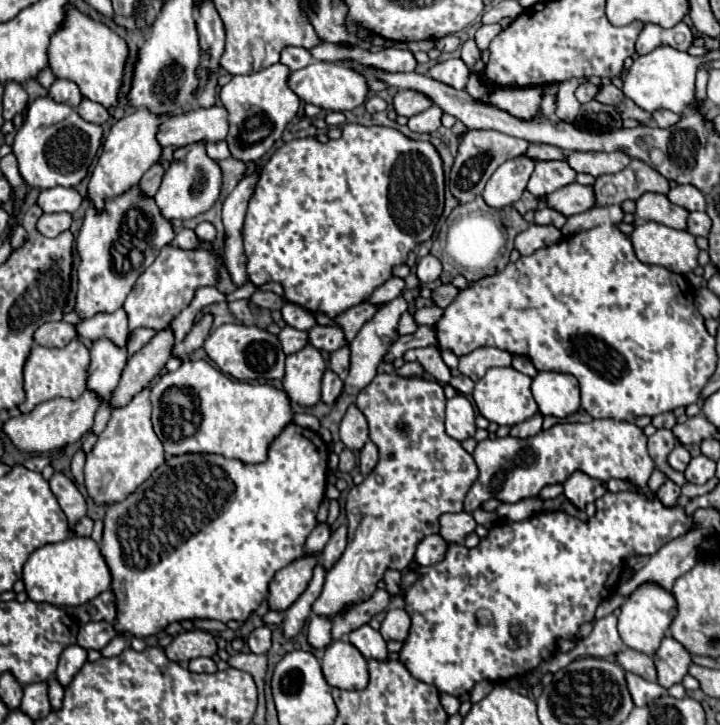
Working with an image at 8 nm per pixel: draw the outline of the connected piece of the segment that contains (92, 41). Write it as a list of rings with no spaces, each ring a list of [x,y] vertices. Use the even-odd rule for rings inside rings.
[[[65,5],[65,21],[59,31],[51,35],[47,59],[53,75],[73,81],[83,97],[97,101],[107,109],[117,103],[121,73],[127,59],[127,43],[107,25],[93,21],[89,15],[83,15],[71,5]]]

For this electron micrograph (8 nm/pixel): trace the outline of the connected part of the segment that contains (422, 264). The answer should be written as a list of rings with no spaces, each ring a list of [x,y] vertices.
[[[425,255],[417,261],[417,277],[421,283],[435,283],[441,275],[441,261],[435,255]]]

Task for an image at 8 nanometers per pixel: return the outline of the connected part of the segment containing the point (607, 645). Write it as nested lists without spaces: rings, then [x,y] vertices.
[[[607,615],[599,621],[593,623],[593,631],[577,643],[577,647],[569,653],[573,653],[573,657],[609,657],[615,655],[623,649],[623,641],[617,633],[617,617],[615,615]]]

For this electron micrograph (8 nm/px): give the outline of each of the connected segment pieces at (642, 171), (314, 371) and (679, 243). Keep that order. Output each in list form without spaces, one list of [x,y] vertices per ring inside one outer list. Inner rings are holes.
[[[631,159],[631,163],[615,173],[615,175],[601,175],[593,185],[595,191],[595,205],[605,207],[609,203],[621,205],[627,199],[639,199],[643,193],[667,193],[669,181],[639,159]]]
[[[311,345],[287,355],[283,391],[293,403],[299,403],[301,407],[313,407],[321,399],[321,377],[325,369],[327,363]]]
[[[639,223],[631,233],[635,255],[643,263],[661,265],[673,273],[685,275],[697,267],[695,237],[683,229],[671,229],[661,223]]]

